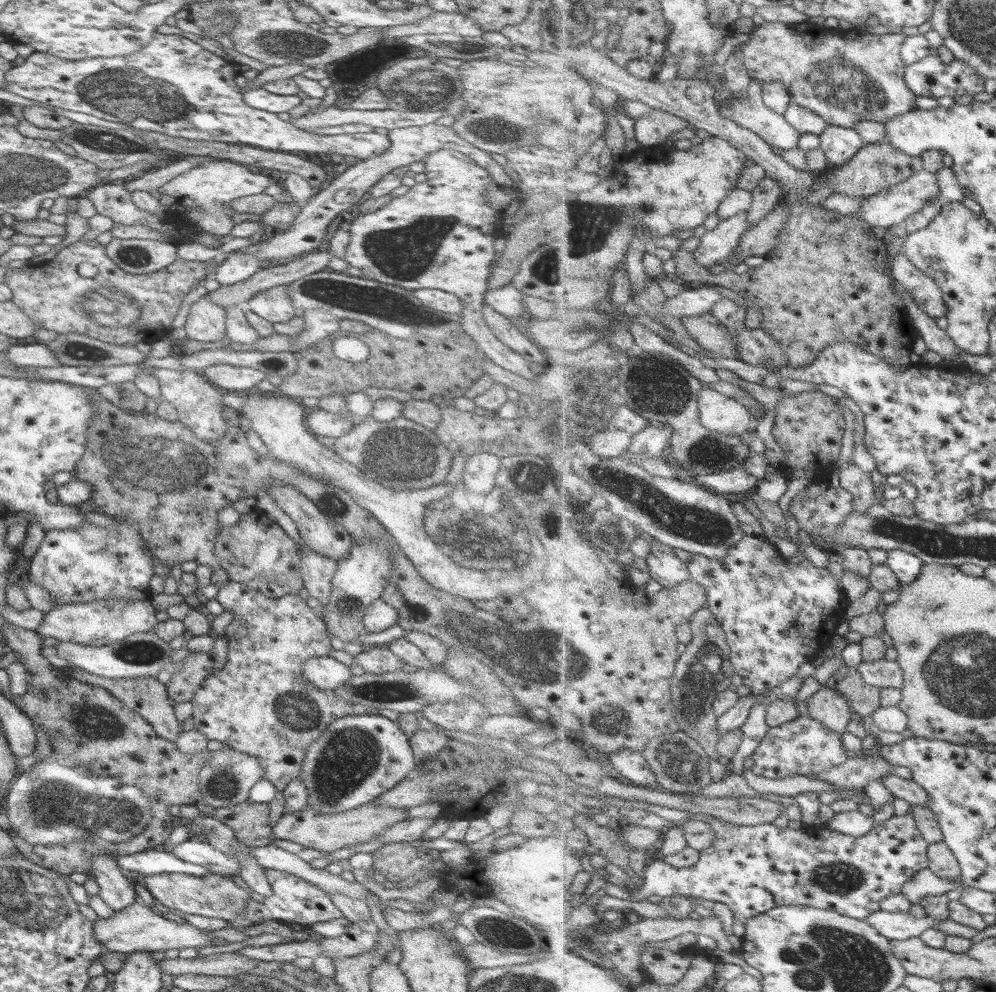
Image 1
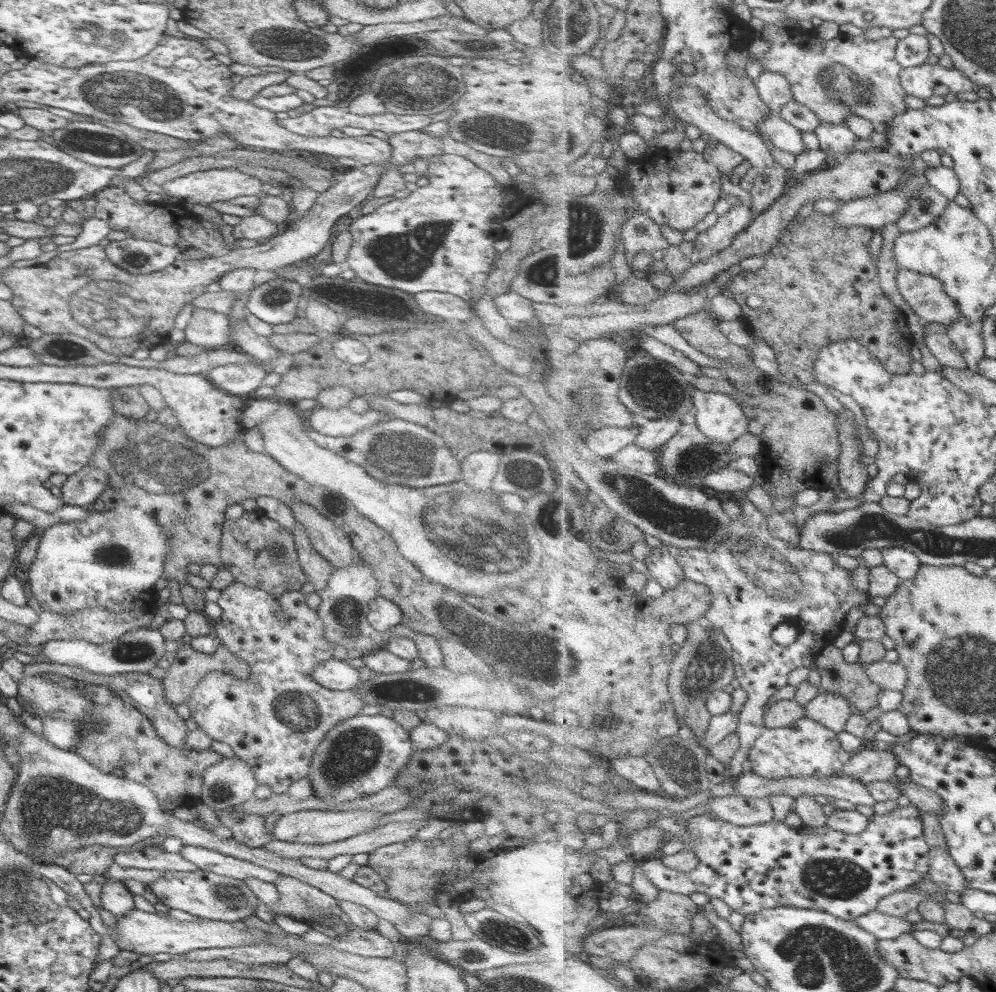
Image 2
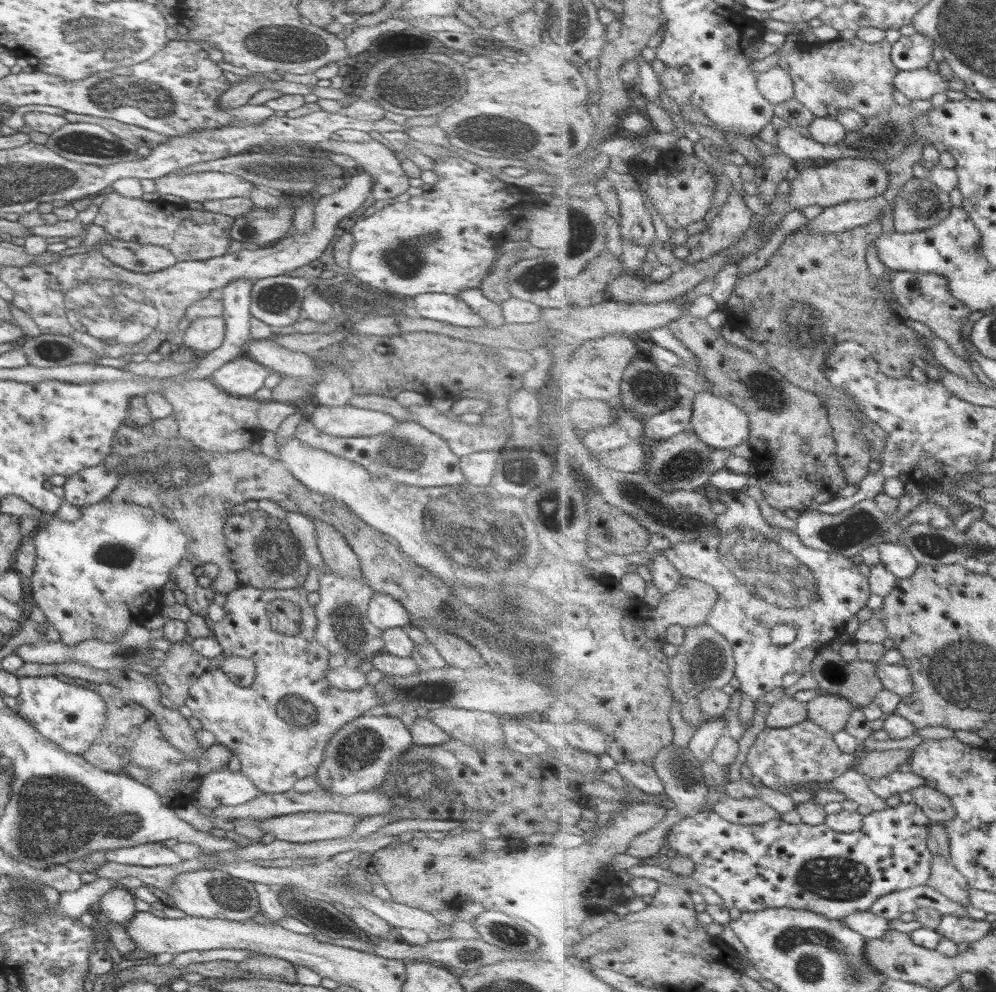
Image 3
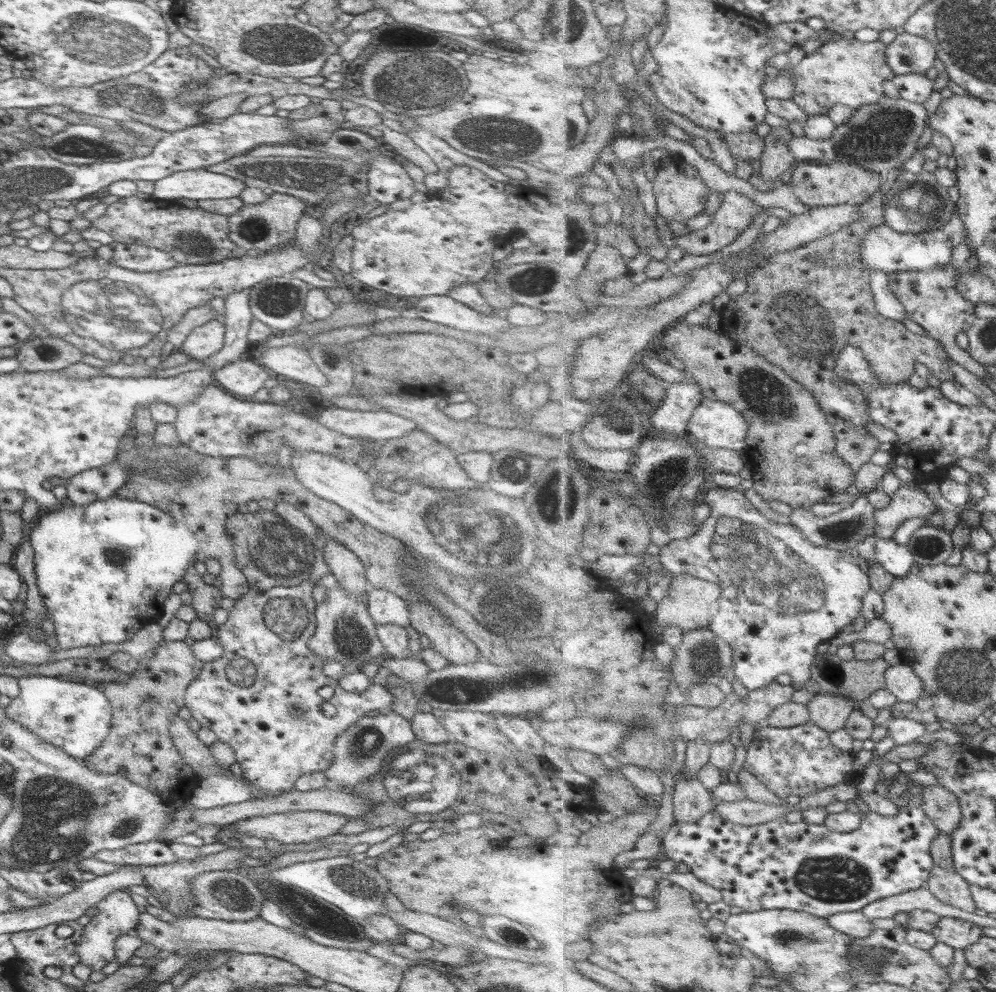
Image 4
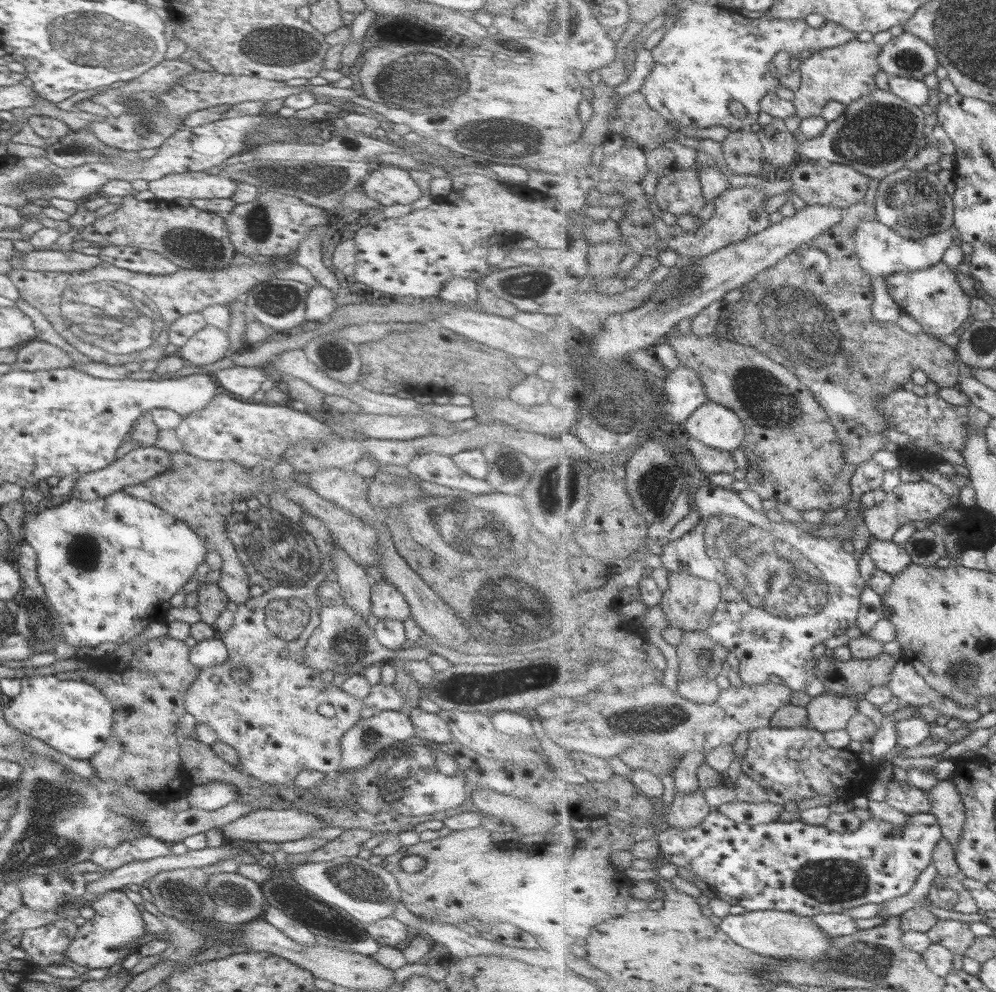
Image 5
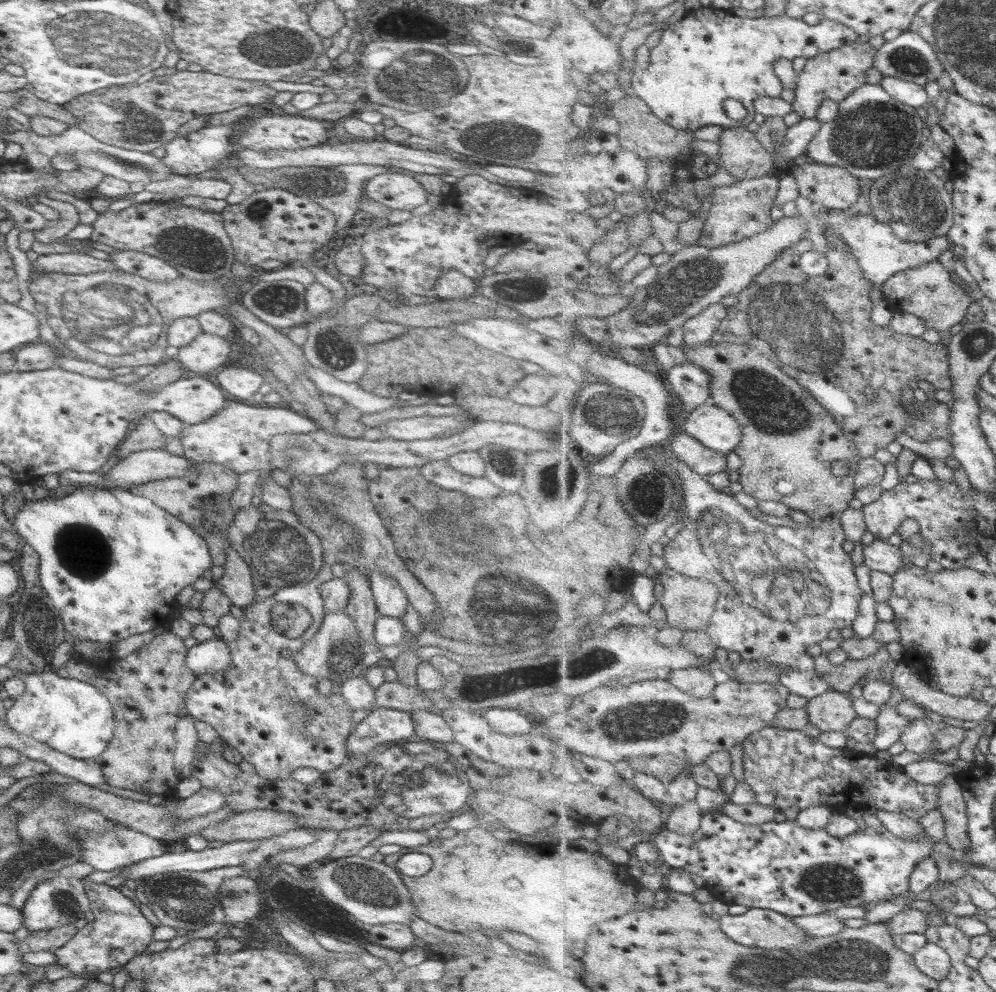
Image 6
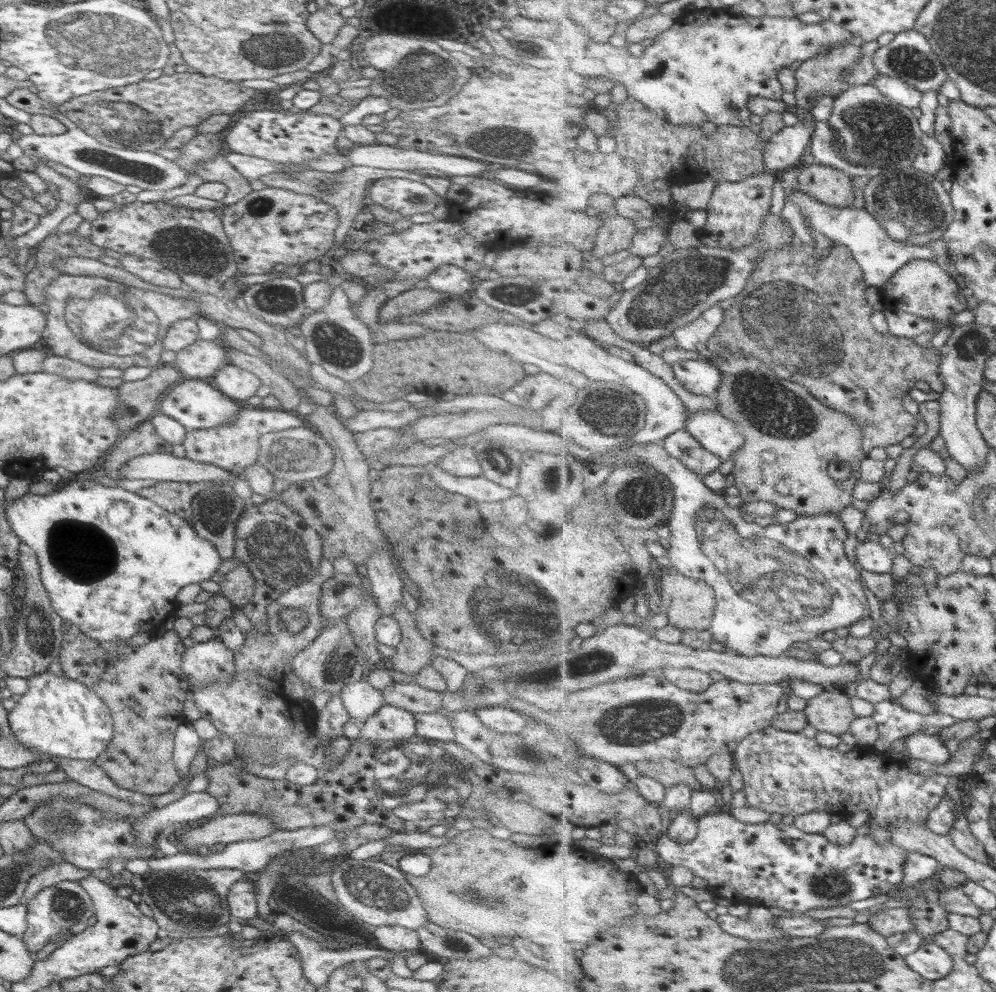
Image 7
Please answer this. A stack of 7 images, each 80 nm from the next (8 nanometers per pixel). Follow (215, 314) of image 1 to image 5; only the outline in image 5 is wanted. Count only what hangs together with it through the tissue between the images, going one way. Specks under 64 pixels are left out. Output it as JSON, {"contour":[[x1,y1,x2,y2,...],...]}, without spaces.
{"contour":[[211,325,194,332,176,355,187,364,203,366,214,363,228,354,228,336]]}

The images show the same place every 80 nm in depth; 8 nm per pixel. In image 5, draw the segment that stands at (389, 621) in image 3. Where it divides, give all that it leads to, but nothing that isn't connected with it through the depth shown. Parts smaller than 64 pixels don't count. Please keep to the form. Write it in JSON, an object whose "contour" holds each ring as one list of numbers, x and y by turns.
{"contour":[[385,580,374,582,370,589,370,600,373,621,392,619,403,623,410,616,403,595]]}

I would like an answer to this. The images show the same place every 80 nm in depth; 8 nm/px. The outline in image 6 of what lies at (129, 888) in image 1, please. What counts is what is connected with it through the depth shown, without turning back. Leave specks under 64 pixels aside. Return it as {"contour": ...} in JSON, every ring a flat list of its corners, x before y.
{"contour":[[87,881,85,894,90,904,90,911,96,920,86,923,54,953,57,966,65,967,71,974,84,975,88,973,98,974,125,964,130,958,144,952,144,948,151,942,153,932,152,924,139,913,139,909,133,905,134,900,119,893,118,888,110,887,104,883]]}

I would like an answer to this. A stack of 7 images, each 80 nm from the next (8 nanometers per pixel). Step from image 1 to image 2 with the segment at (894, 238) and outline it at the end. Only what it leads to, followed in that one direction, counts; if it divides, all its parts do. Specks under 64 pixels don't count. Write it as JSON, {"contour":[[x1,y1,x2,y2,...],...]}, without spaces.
{"contour":[[898,266,895,279,902,298,921,321,937,322,948,328,959,320,959,305,935,276]]}

